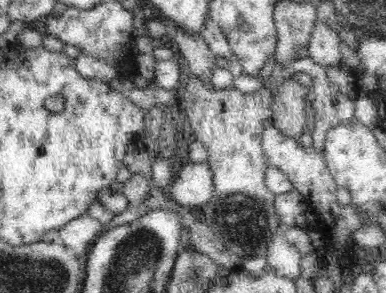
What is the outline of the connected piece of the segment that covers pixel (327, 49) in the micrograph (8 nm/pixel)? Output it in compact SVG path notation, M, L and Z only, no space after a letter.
M315 20L307 46L308 56L313 59L313 62L326 69L341 64L343 52L341 52L339 44L337 31L333 31L325 23Z

